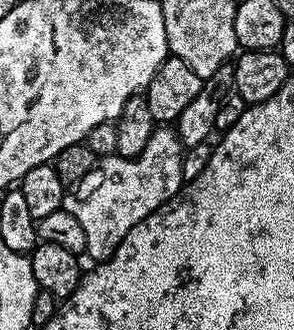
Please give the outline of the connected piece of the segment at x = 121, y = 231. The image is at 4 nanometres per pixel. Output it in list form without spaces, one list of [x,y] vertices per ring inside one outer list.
[[[172,128],[153,129],[149,143],[136,158],[121,158],[113,156],[102,158],[97,161],[96,166],[85,178],[77,182],[70,196],[65,197],[63,209],[68,210],[82,224],[82,232],[86,232],[86,254],[92,257],[93,263],[99,264],[107,258],[122,244],[126,232],[134,228],[146,216],[150,216],[162,204],[166,204],[180,193],[185,185],[182,176],[182,164],[184,163],[184,151],[186,147],[180,143],[180,137]]]

